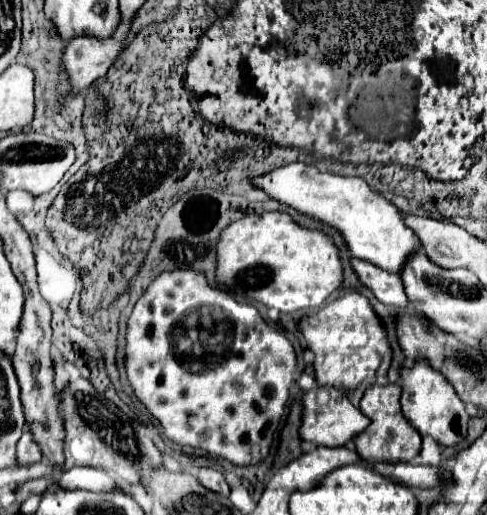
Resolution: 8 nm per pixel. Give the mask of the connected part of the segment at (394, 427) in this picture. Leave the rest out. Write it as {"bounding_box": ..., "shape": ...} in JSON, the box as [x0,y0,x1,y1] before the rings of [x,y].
{"bounding_box":[354,384,422,464],"shape":[[[374,384],[364,392],[360,400],[360,410],[368,414],[372,424],[362,434],[358,434],[354,442],[356,442],[358,454],[372,464],[374,462],[410,462],[420,452],[422,438],[416,432],[416,428],[404,418],[400,396],[402,396],[402,388],[398,384],[384,384],[384,386]]]}

